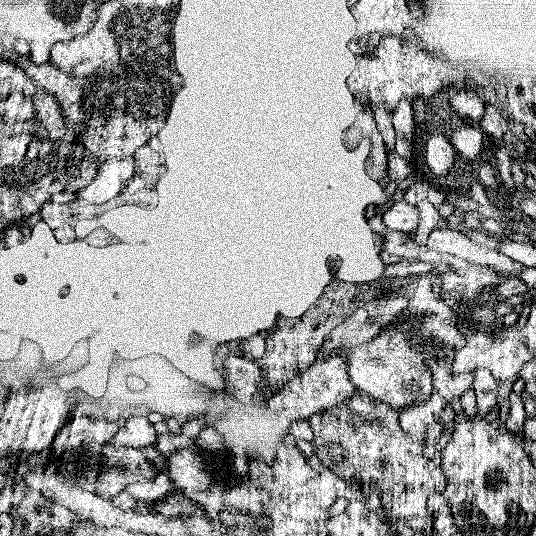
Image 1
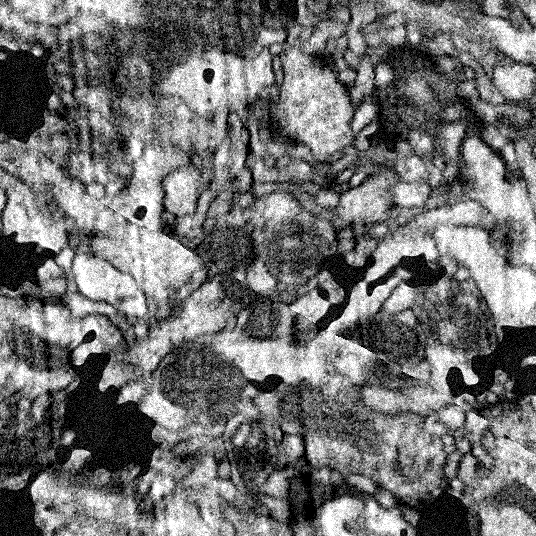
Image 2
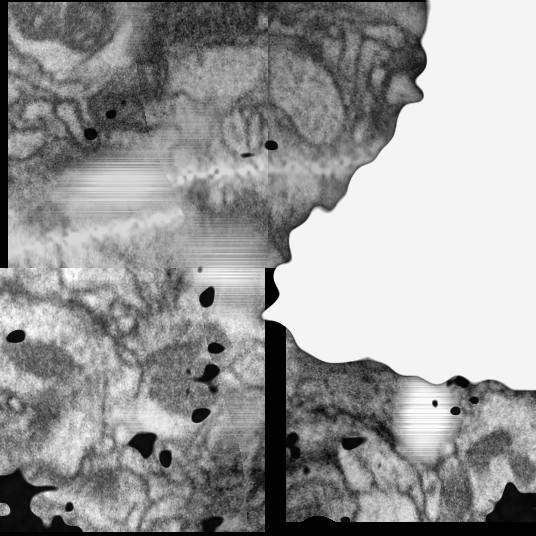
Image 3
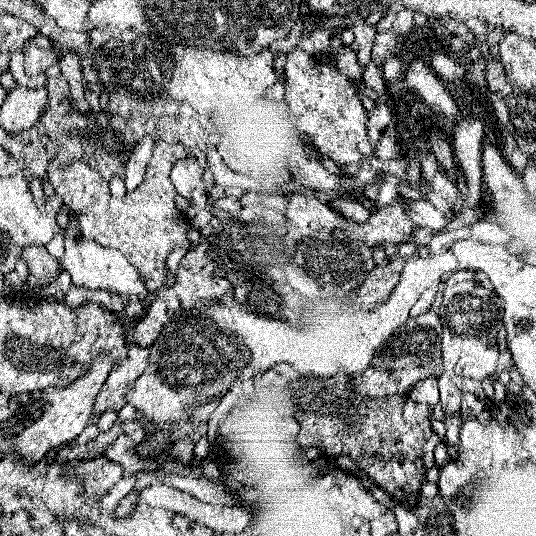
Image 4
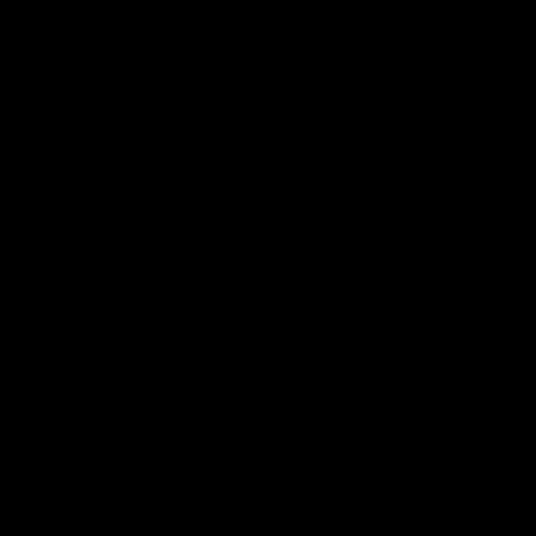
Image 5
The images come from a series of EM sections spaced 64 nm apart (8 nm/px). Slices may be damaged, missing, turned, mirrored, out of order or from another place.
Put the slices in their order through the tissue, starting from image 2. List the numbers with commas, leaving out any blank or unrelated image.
2, 4, 3, 1

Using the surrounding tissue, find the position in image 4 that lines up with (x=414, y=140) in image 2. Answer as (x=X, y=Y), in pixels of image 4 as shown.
(x=435, y=153)

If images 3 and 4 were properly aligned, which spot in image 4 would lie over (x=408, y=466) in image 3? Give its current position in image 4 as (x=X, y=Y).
(x=384, y=511)

